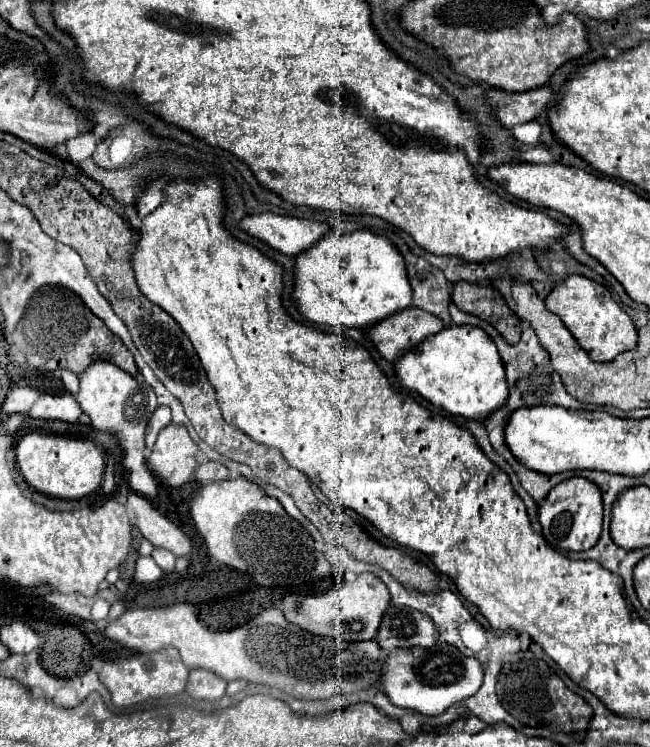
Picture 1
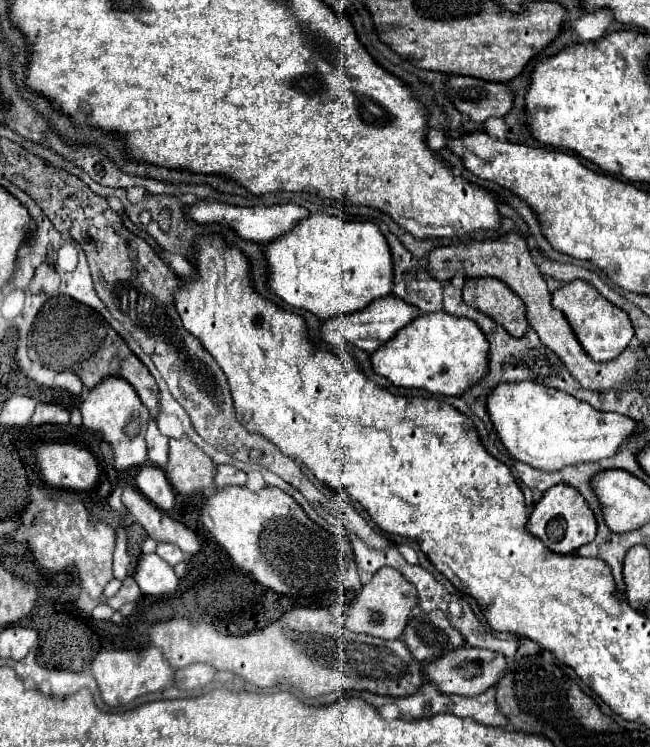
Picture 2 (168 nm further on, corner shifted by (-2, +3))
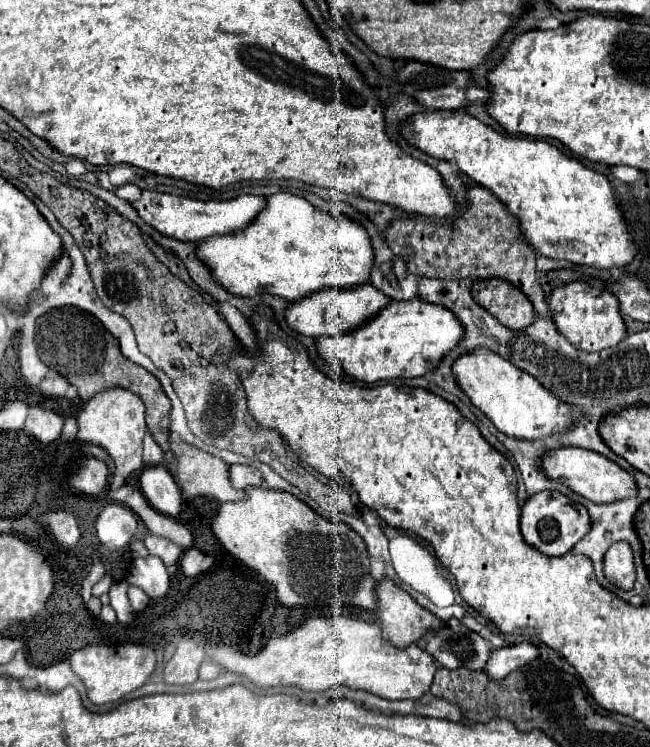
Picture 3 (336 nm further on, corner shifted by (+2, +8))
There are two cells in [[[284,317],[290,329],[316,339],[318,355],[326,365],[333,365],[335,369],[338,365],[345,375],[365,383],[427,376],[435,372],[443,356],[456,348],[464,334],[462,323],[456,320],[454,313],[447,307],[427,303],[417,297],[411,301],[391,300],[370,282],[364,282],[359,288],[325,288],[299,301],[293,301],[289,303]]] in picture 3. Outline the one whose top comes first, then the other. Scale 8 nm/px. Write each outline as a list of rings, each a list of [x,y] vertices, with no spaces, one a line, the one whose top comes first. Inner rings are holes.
[[[364,282],[359,288],[325,288],[299,301],[293,301],[289,303],[284,317],[290,329],[313,339],[321,336],[345,336],[345,333],[355,332],[355,329],[371,321],[390,301],[370,282]]]
[[[391,300],[371,321],[345,336],[321,336],[316,341],[319,357],[326,365],[339,366],[345,375],[365,383],[427,376],[435,372],[448,352],[462,340],[464,328],[443,305],[421,301]]]

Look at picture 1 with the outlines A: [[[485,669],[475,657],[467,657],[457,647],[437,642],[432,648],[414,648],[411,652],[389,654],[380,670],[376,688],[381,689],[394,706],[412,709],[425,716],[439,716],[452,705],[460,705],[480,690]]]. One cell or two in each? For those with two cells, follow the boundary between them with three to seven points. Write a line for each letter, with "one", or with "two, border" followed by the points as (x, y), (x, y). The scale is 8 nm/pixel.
A: one

